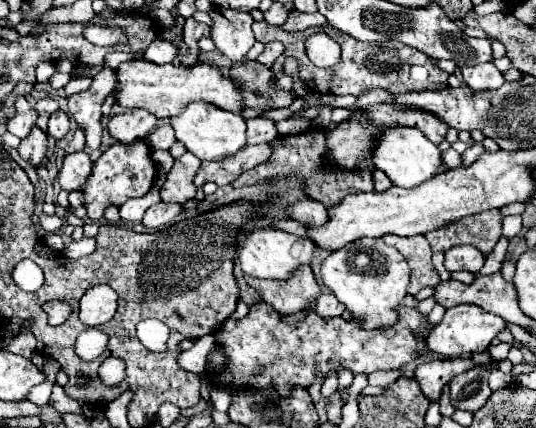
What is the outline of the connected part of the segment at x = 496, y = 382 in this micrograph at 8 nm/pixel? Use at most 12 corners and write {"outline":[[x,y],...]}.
{"outline":[[490,370],[490,388],[510,386],[510,374],[496,370]]}

